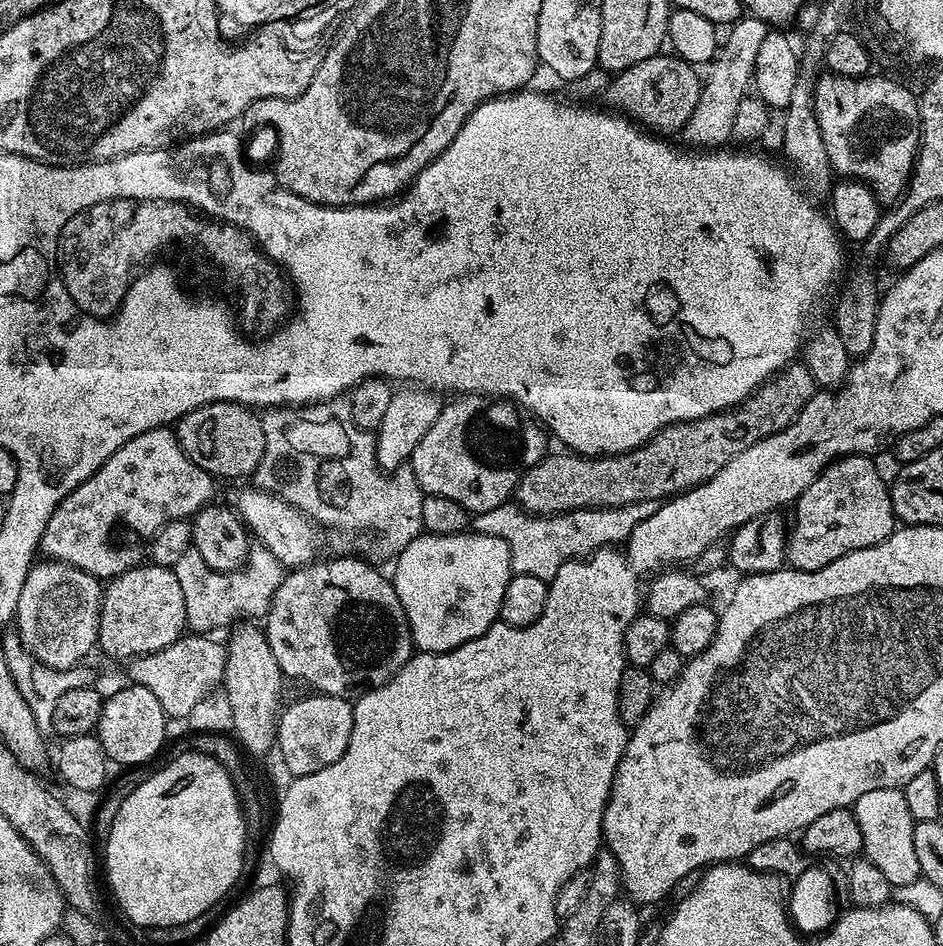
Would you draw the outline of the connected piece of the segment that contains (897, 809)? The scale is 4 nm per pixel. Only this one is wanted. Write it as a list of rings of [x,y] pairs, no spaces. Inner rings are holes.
[[[899,788],[869,790],[856,800],[854,811],[858,818],[858,830],[862,830],[863,855],[874,862],[874,866],[878,866],[882,874],[886,874],[886,882],[896,887],[921,879],[918,858],[914,854],[916,821],[912,819],[910,809],[906,806],[903,791]]]

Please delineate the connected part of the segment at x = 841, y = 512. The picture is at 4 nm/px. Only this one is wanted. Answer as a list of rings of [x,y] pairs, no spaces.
[[[841,456],[796,499],[796,521],[791,521],[786,560],[803,572],[822,570],[834,558],[874,546],[898,527],[887,479],[880,477],[872,456]]]

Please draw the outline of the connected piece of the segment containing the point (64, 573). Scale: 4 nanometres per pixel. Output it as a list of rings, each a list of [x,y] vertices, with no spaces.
[[[51,558],[33,563],[22,594],[14,627],[18,630],[25,650],[38,662],[51,668],[74,668],[100,639],[100,604],[104,601],[102,584],[86,570],[61,564]]]

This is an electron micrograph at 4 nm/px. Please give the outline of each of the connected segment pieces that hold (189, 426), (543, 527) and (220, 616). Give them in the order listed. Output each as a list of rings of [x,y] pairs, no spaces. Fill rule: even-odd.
[[[210,402],[190,410],[177,420],[174,431],[186,458],[214,478],[225,476],[236,480],[239,476],[251,477],[258,462],[262,462],[262,450],[266,450],[266,434],[262,430],[262,419],[246,404],[234,402]]]
[[[509,502],[502,506],[494,506],[494,510],[475,513],[474,528],[484,535],[481,537],[507,544],[513,573],[534,574],[534,578],[551,582],[560,567],[568,561],[566,558],[560,558],[560,515],[538,516],[525,512],[515,502]]]
[[[259,544],[249,549],[244,567],[213,576],[210,576],[209,568],[199,558],[196,548],[189,546],[186,553],[178,558],[173,572],[181,583],[185,601],[188,600],[188,592],[204,592],[204,620],[208,620],[208,624],[212,624],[216,632],[235,623],[238,616],[265,617],[270,602],[286,575],[286,569],[274,558],[274,554]]]

